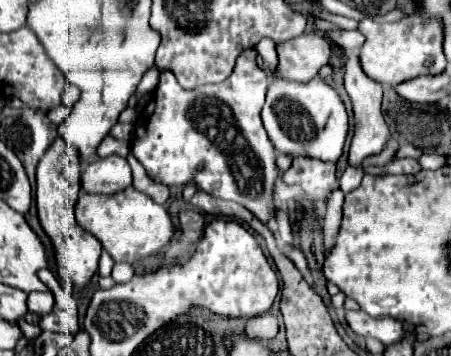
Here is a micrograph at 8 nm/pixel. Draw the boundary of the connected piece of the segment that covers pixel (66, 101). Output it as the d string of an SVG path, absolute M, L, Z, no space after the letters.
M68 84L68 86L66 86L66 90L62 92L62 104L64 104L64 106L68 106L68 108L72 108L72 104L74 104L78 98L80 98L80 90L78 90L76 86Z

